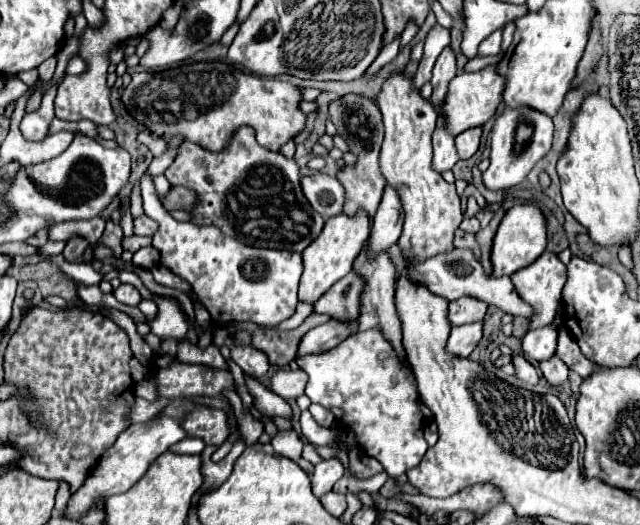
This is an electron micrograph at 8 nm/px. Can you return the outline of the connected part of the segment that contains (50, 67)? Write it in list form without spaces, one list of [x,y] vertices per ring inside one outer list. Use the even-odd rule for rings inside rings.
[[[50,57],[50,59],[46,59],[40,67],[38,67],[38,73],[40,73],[40,79],[44,81],[46,79],[46,83],[52,79],[52,75],[54,75],[54,67],[56,67],[56,57]]]

